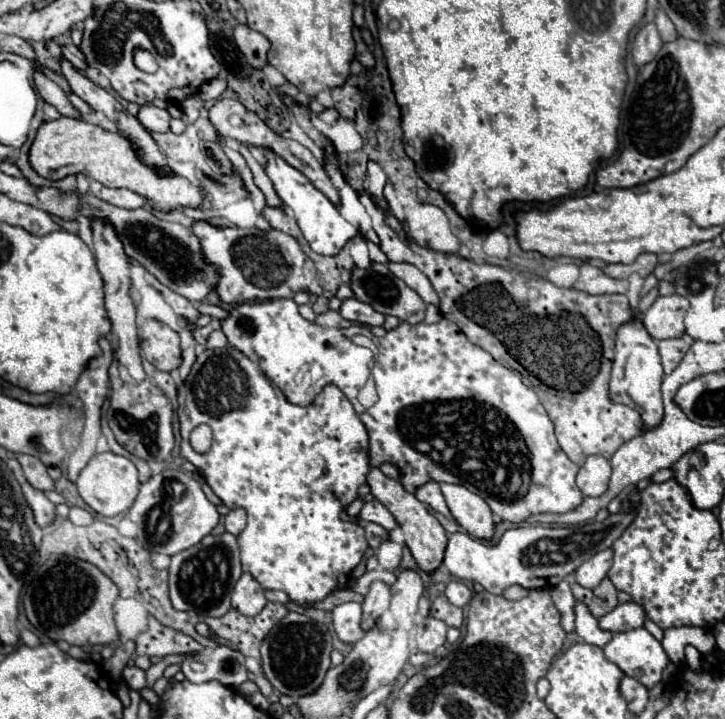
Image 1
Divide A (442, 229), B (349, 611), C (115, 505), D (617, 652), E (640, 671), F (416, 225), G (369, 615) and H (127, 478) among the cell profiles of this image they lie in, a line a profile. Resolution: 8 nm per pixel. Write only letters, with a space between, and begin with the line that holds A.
A F
B
C H
D E
G

